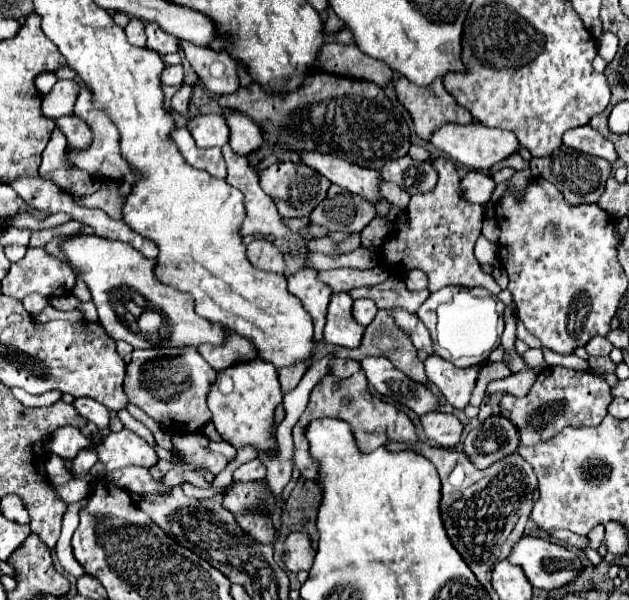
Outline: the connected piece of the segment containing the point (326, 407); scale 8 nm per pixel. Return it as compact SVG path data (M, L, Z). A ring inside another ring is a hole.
M359 370L357 374L353 374L351 378L335 378L333 374L327 374L313 390L311 390L311 396L309 396L309 404L305 408L305 412L301 414L299 422L293 426L293 442L295 442L295 450L293 450L293 466L301 472L303 478L307 480L313 480L317 476L317 464L311 460L309 456L309 444L303 436L305 432L305 426L315 420L315 418L339 418L339 420L345 420L351 424L351 430L353 430L353 436L359 444L359 448L365 452L371 452L379 446L387 446L389 442L397 442L397 444L403 444L407 448L413 448L415 442L419 440L417 438L417 430L415 430L415 424L409 420L409 416L395 408L393 404L387 404L383 402L381 398L373 396L369 392L369 384L367 384L367 378L363 374L363 370Z

